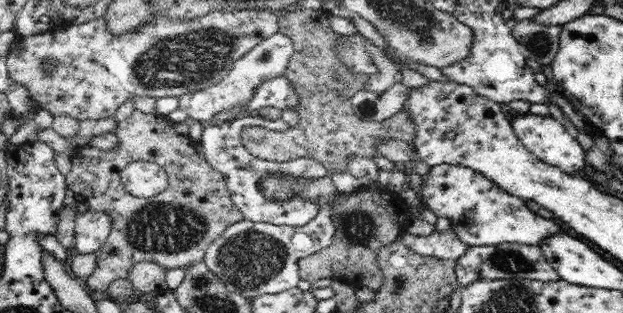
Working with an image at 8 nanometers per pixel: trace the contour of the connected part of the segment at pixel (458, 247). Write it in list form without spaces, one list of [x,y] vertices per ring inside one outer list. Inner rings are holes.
[[[452,228],[442,232],[433,232],[427,237],[413,235],[406,231],[401,236],[402,242],[409,250],[424,256],[435,256],[444,260],[459,259],[468,250],[471,245],[465,245],[452,232]]]

